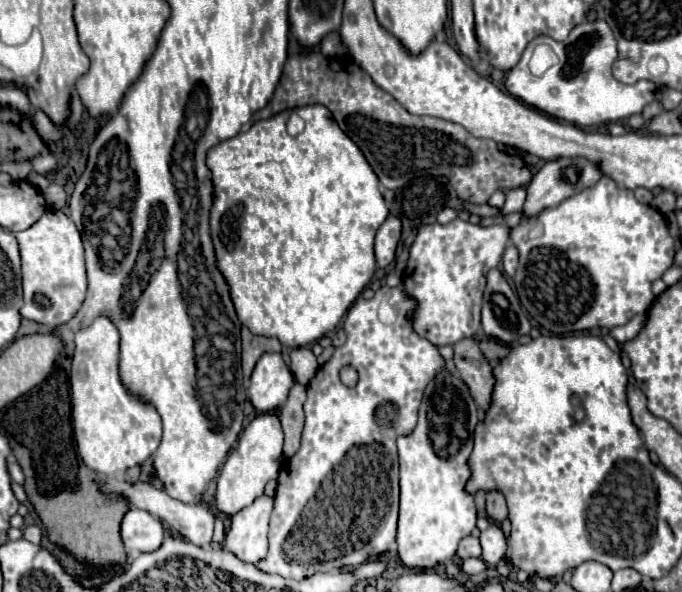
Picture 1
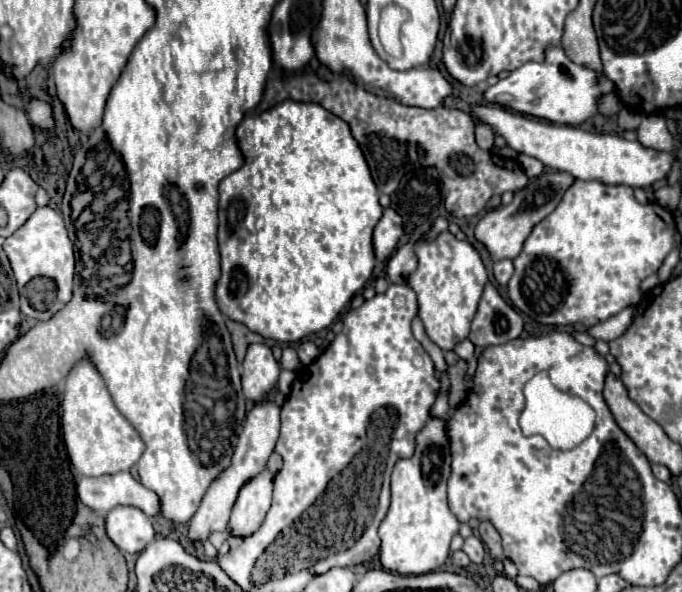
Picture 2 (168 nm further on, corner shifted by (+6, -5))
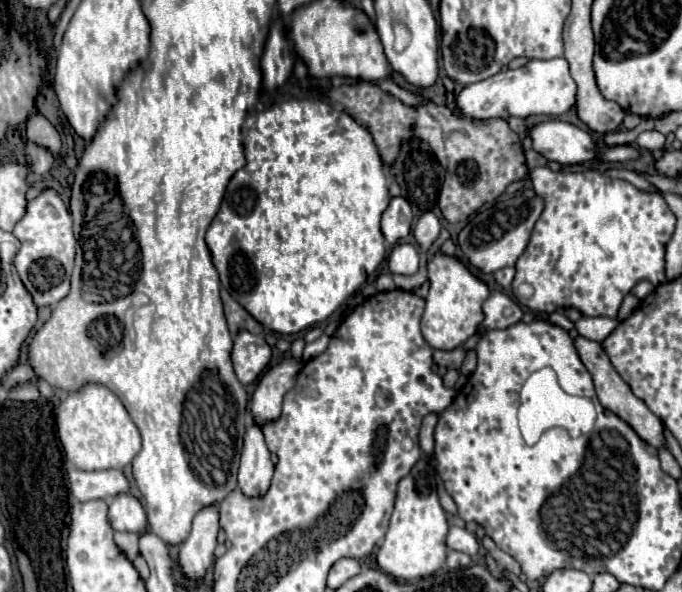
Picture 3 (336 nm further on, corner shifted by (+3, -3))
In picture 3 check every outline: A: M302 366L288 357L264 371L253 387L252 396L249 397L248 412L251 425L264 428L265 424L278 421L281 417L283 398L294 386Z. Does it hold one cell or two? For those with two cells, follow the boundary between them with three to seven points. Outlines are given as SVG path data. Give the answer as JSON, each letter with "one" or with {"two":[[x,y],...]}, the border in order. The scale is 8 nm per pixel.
{"A":"one"}

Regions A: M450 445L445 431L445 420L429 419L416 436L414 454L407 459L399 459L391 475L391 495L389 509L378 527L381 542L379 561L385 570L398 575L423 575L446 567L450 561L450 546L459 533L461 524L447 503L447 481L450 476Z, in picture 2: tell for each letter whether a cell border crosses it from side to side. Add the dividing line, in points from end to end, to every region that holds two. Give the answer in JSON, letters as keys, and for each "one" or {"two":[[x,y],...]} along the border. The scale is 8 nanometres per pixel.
{"A":"one"}

